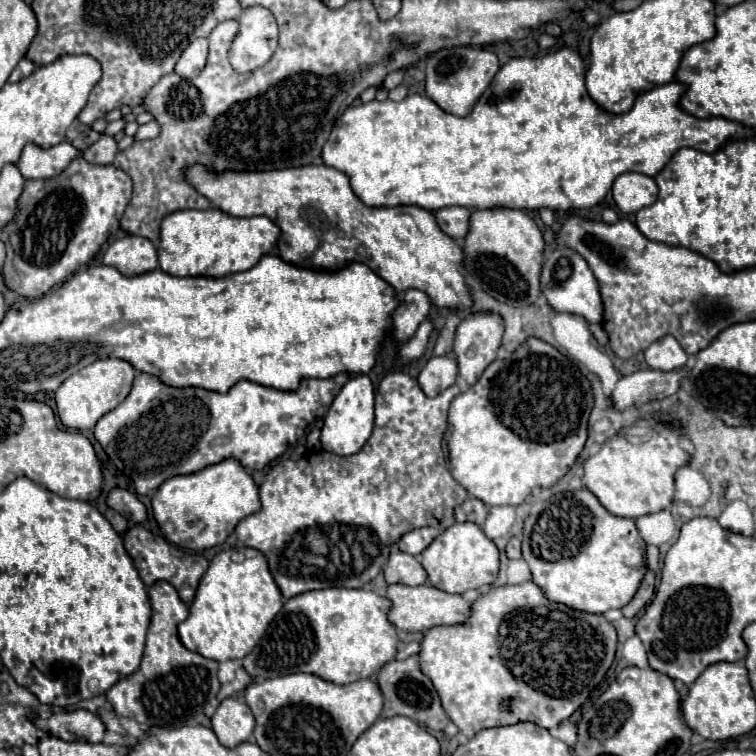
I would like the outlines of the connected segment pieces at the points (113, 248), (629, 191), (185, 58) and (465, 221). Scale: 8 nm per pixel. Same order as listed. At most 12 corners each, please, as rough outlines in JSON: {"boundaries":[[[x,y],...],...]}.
{"boundaries":[[[126,235],[104,253],[104,265],[126,277],[158,267],[146,237]],[[622,173],[612,185],[618,209],[632,215],[656,201],[648,175]],[[208,39],[186,47],[174,71],[186,79],[206,65]],[[446,207],[434,213],[440,229],[462,241],[472,211]]]}

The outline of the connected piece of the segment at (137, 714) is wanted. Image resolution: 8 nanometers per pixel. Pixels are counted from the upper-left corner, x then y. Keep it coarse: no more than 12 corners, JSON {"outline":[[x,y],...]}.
{"outline":[[150,587],[140,669],[106,701],[156,727],[196,725],[218,663],[188,651],[176,589]]}

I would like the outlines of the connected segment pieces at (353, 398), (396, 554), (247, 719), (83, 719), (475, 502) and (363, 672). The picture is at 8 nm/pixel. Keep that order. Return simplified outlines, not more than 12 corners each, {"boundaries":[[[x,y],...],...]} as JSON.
{"boundaries":[[[356,375],[324,417],[322,449],[354,455],[374,425],[374,387]],[[392,549],[384,565],[388,585],[424,585],[418,557]],[[230,697],[218,705],[212,729],[224,747],[250,739],[254,715]],[[78,709],[32,721],[64,741],[102,743],[106,727]],[[480,499],[456,507],[456,521],[484,525],[488,507]],[[296,595],[242,667],[372,677],[400,643],[388,597]]]}

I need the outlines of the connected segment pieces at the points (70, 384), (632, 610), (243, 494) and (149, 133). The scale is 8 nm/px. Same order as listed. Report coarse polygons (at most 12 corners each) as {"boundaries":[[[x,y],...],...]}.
{"boundaries":[[[98,359],[54,395],[62,425],[94,429],[126,399],[136,369]],[[648,571],[622,615],[632,619],[654,597],[656,577]],[[236,459],[170,477],[152,497],[164,537],[222,545],[260,509]],[[156,121],[140,125],[134,141],[154,139],[160,133]]]}

